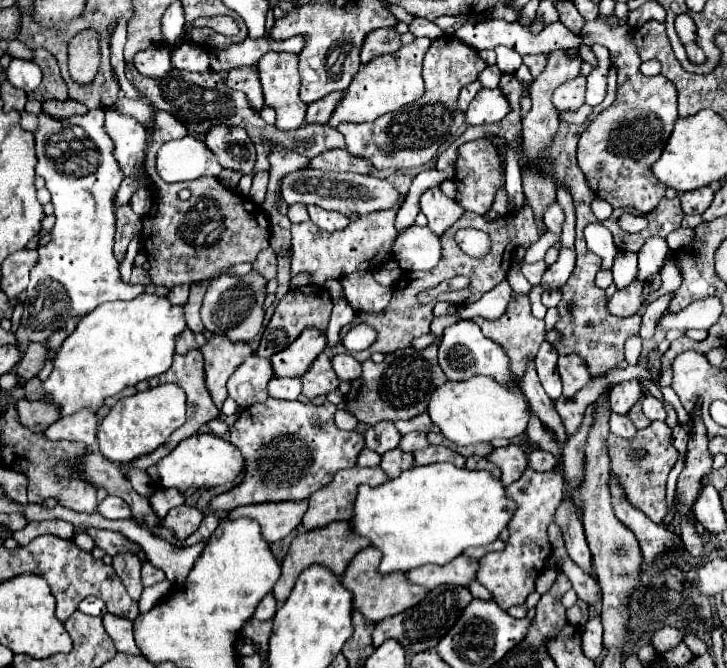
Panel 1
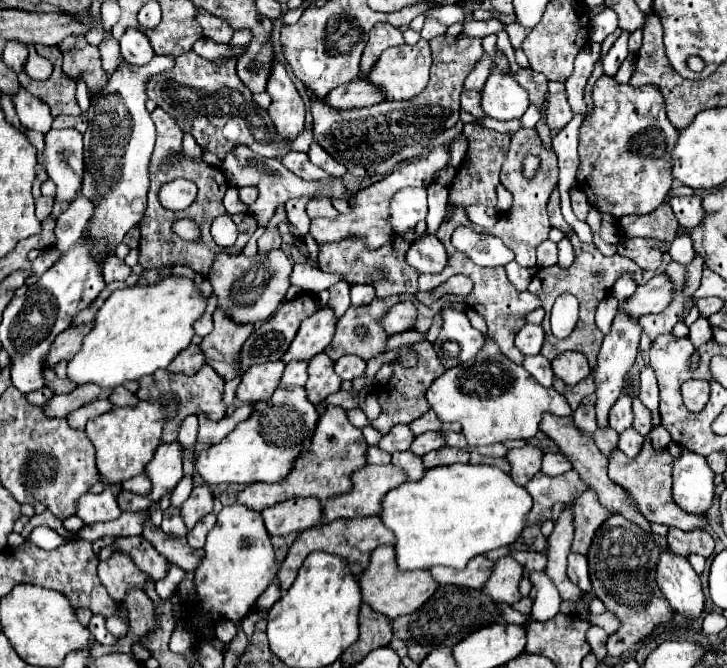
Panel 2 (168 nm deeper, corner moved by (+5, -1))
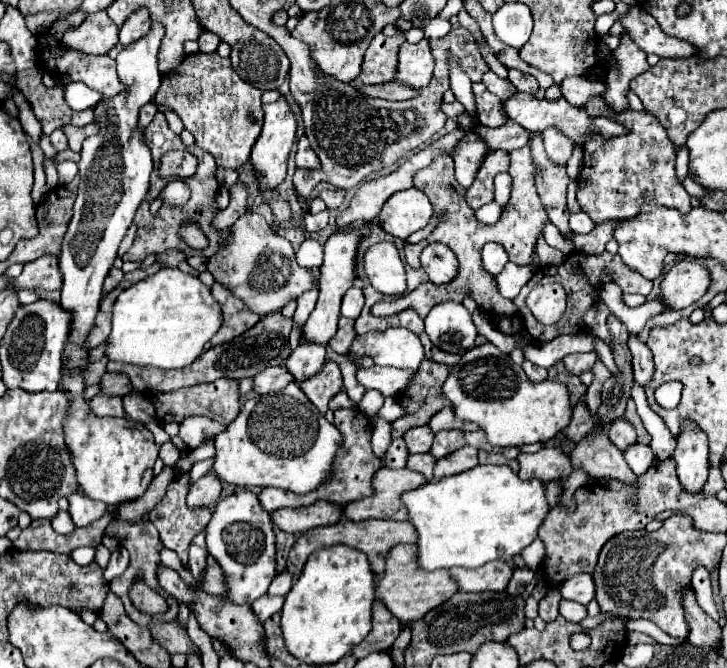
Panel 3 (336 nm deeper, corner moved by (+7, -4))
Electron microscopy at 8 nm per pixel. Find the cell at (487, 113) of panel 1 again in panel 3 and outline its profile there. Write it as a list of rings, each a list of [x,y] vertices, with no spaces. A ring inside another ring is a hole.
[[[514,94],[510,100],[504,102],[504,112],[510,120],[518,122],[520,126],[524,126],[530,132],[544,132],[546,128],[558,128],[566,138],[570,138],[572,146],[584,150],[586,140],[590,138],[612,138],[612,136],[622,136],[628,130],[612,118],[606,116],[590,116],[586,112],[586,108],[576,108],[572,106],[566,98],[558,98],[558,100],[546,100],[546,98],[536,98],[534,94]]]

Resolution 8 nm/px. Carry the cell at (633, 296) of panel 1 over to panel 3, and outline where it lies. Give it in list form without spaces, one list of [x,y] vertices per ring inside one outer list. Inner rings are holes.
[[[680,258],[662,280],[662,300],[672,310],[686,308],[706,294],[710,280],[710,270],[704,264]]]

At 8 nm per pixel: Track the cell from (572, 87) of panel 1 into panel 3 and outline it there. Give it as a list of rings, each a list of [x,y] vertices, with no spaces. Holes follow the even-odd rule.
[[[548,128],[546,132],[542,132],[542,138],[544,138],[544,150],[548,158],[558,166],[566,166],[566,162],[572,158],[574,152],[570,140],[562,136],[556,128]]]

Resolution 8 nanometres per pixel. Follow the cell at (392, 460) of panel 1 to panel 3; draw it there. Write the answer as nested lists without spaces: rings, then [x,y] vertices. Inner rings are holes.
[[[412,454],[408,458],[408,468],[410,470],[418,470],[420,474],[426,476],[426,480],[432,480],[432,472],[434,472],[434,464],[436,464],[436,458],[432,454]]]

